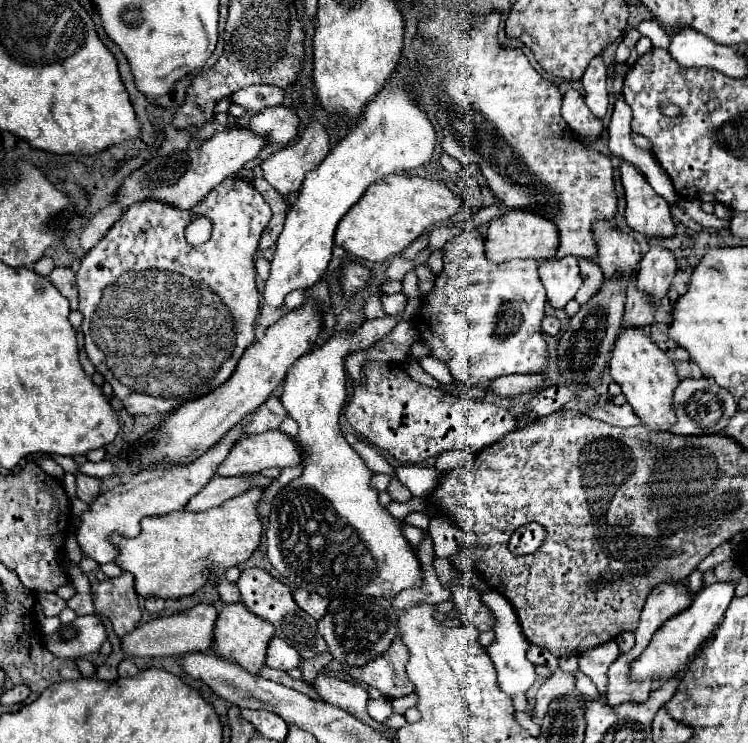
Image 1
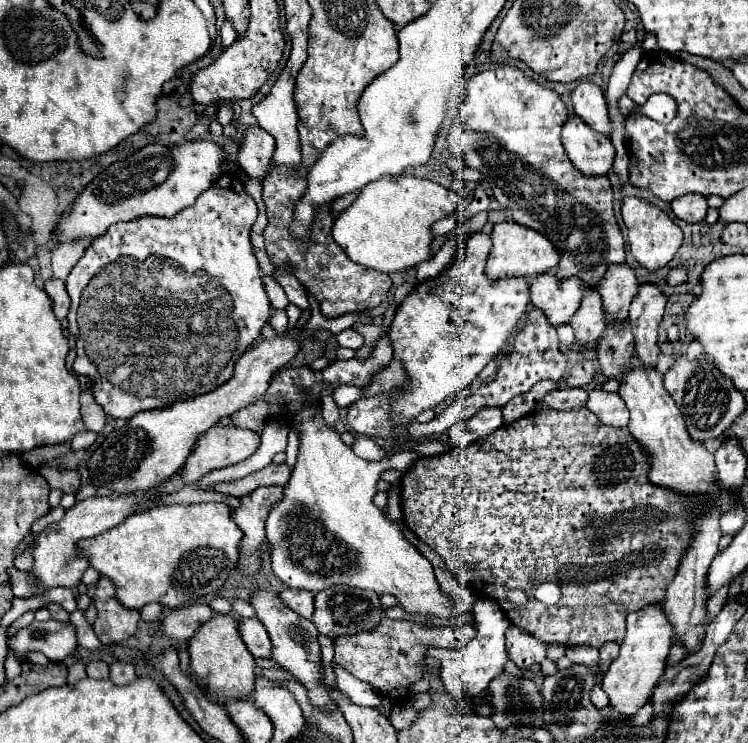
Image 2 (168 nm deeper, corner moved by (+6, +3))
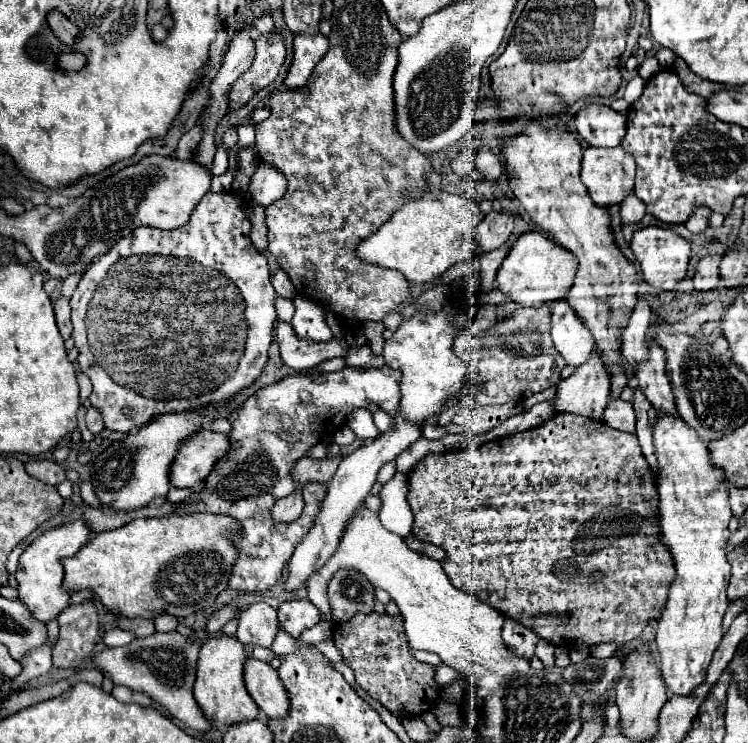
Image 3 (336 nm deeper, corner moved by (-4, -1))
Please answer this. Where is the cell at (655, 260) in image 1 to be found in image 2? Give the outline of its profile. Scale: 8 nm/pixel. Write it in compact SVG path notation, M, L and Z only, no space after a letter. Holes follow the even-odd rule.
M640 285L638 295L630 305L630 327L634 335L636 361L644 367L656 367L658 347L658 325L662 321L666 297L656 285Z

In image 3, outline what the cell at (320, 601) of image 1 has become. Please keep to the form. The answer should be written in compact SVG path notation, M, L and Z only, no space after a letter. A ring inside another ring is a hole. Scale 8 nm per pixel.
M290 599L278 607L280 627L292 637L298 637L304 629L314 627L320 619L322 613L310 599Z

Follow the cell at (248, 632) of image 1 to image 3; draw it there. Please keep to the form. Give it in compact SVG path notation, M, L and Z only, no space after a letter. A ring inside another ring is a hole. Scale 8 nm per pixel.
M218 633L214 637L206 637L196 665L196 685L194 697L204 711L204 715L214 721L216 727L232 725L238 721L250 721L258 717L258 705L250 697L246 683L244 683L244 663L248 659L246 647L230 635Z

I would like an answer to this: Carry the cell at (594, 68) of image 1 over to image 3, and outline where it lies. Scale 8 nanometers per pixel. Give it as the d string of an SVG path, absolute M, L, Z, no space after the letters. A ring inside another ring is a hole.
M590 103L576 115L576 131L594 147L618 147L626 135L626 117L606 105Z

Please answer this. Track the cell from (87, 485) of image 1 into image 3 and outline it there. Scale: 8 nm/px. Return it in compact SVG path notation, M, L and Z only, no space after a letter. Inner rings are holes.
M28 461L26 471L48 485L60 485L66 481L66 471L54 461Z

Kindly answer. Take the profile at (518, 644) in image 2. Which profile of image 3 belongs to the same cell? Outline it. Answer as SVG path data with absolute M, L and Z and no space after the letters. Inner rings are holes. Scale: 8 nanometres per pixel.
M510 617L502 625L502 639L504 639L510 653L524 657L528 661L534 657L536 645L540 641L540 637L534 631L530 631L528 627L524 627L522 623L518 623Z

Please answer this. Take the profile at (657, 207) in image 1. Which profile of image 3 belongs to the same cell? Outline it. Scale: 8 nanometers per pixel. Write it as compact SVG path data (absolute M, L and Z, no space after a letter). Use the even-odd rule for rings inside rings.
M656 225L640 227L634 231L630 247L640 263L640 271L642 271L644 281L654 285L656 289L672 291L676 287L676 283L686 277L686 267L688 267L688 259L690 259L690 243L682 235L678 235L676 231L656 227Z

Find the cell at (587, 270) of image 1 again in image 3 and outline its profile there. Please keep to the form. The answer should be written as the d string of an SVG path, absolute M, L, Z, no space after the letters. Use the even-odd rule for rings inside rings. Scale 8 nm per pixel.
M594 349L588 361L580 365L574 375L562 379L556 389L558 411L602 419L610 395L610 375L600 351Z

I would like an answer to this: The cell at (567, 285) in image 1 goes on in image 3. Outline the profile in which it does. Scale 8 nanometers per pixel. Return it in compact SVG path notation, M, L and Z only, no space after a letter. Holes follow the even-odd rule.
M566 299L550 301L552 309L552 341L568 365L582 365L594 349L594 337L582 325L576 311Z

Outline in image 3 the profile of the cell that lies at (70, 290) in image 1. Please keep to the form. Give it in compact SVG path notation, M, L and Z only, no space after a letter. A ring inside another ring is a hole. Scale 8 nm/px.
M58 297L54 301L54 313L56 313L56 323L64 339L72 335L72 323L70 323L70 299Z

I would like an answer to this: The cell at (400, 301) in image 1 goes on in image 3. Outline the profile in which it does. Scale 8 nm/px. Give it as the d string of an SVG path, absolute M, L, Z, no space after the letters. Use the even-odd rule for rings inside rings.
M388 365L380 368L359 369L355 367L345 366L342 370L334 371L334 373L308 373L308 375L290 375L280 379L278 383L272 383L260 391L256 391L252 397L248 397L244 401L244 405L234 411L228 421L232 423L232 433L228 433L230 443L232 443L232 451L226 459L218 461L214 471L206 477L204 487L194 493L188 501L184 501L184 513L192 513L192 511L208 511L208 513L222 513L222 515L230 515L236 521L242 523L244 531L242 537L236 541L240 555L236 559L232 577L230 577L230 589L240 589L240 591L268 591L272 585L278 583L284 563L292 557L296 545L304 539L304 535L310 531L314 517L318 515L316 511L320 509L320 501L326 495L326 485L322 483L308 483L302 489L304 495L304 513L292 521L292 523L280 523L274 521L270 511L276 499L288 497L296 485L290 479L290 467L294 465L296 459L304 457L304 453L318 443L320 439L326 439L328 433L334 433L340 425L344 425L344 419L352 413L352 409L358 407L368 407L370 403L380 405L380 409L386 409L388 415L394 415L398 409L398 385L400 385L400 371L392 369Z

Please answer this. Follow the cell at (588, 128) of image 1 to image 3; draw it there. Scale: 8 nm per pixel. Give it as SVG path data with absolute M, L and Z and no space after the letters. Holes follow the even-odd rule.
M586 147L580 175L594 203L612 207L622 203L622 199L632 193L636 164L626 151L622 151L622 147Z

